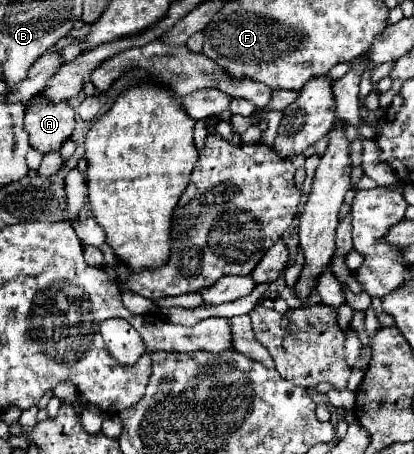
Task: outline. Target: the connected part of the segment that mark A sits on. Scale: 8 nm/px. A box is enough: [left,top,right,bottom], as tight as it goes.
[25,96,75,156]

